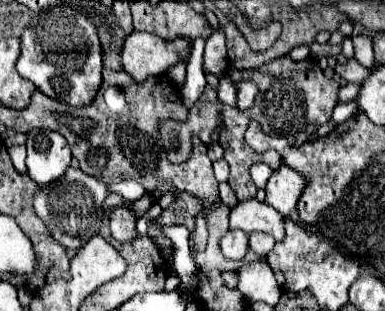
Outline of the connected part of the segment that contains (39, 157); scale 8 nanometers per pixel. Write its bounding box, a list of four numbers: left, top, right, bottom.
[28,131,72,185]

